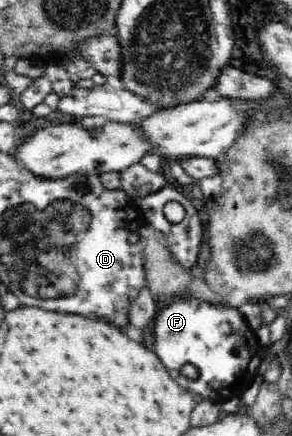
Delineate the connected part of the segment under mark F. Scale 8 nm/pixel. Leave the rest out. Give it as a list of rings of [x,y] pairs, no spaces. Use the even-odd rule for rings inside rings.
[[[173,295],[158,305],[155,316],[149,324],[152,329],[151,351],[159,357],[169,374],[200,400],[207,400],[215,405],[223,405],[233,398],[240,398],[257,374],[257,369],[263,357],[263,345],[257,338],[256,331],[246,321],[238,308],[228,304],[214,305],[204,299],[189,295]],[[184,364],[194,364],[198,368],[198,377],[187,380],[179,372]]]

